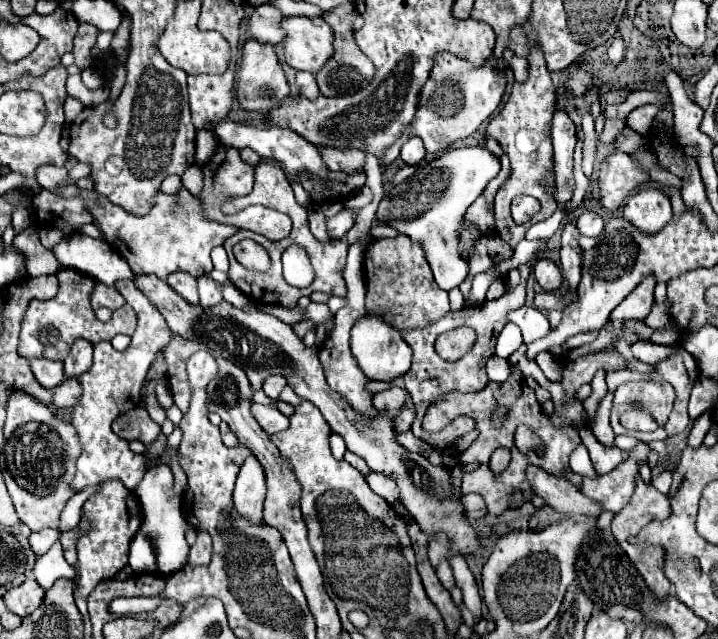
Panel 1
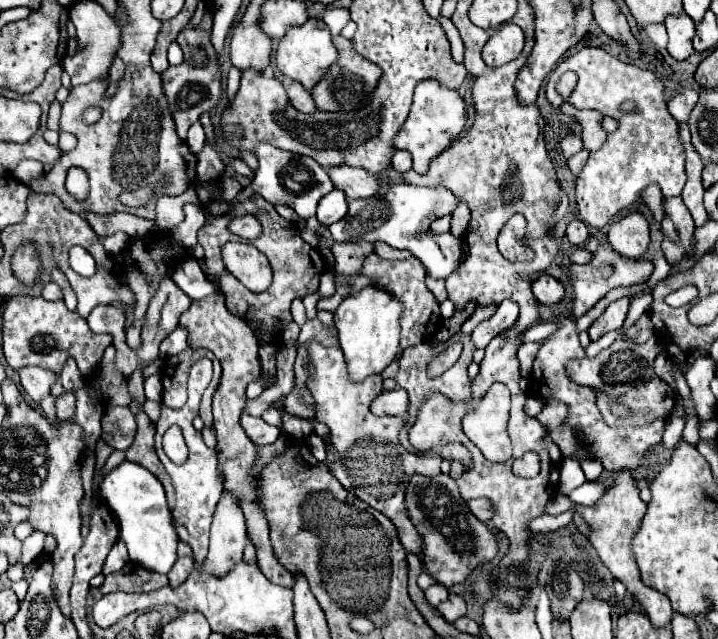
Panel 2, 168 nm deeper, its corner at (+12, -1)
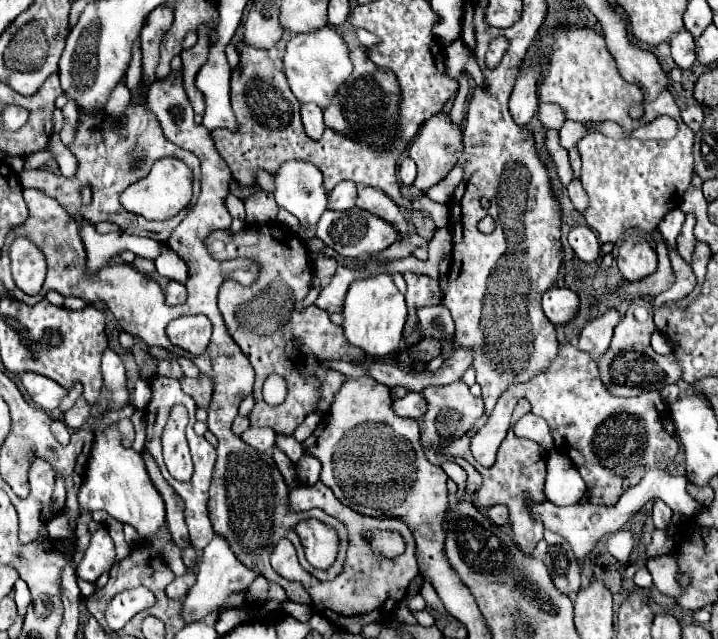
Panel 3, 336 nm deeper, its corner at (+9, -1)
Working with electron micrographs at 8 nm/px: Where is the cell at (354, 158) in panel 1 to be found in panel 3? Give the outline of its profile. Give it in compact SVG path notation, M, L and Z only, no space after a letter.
M357 184L359 196L357 196L357 208L369 210L387 222L395 224L395 228L401 232L401 236L407 236L407 220L401 212L401 208L385 194L379 192L379 188L367 188L365 184Z

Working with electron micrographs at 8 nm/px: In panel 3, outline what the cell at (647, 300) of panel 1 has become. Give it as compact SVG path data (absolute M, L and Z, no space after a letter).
M607 310L605 314L593 318L581 330L579 350L583 350L583 352L591 352L593 350L595 356L601 356L609 348L609 342L611 342L611 336L613 336L613 328L617 326L617 322L619 322L619 312L617 310Z

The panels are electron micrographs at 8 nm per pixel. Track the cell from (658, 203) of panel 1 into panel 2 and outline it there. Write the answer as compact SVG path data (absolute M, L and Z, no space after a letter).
M640 212L620 218L608 228L608 242L620 256L628 260L640 260L648 252L650 230L648 222Z

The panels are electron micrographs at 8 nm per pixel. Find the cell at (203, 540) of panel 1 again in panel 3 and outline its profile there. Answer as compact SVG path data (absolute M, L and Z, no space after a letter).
M187 570L183 576L175 578L175 580L167 586L167 596L169 596L169 598L183 598L193 584L195 584L195 572L193 572L193 570Z

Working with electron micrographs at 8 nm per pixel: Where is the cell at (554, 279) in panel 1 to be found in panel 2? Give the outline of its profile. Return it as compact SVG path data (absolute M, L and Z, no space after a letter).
M542 274L532 284L532 290L534 290L534 296L538 298L538 302L544 306L552 306L552 304L558 304L564 300L564 286L548 274Z

